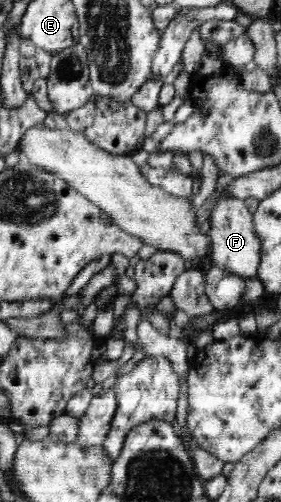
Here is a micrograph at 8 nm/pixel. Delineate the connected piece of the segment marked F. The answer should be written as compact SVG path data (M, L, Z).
M235 197L221 199L212 209L210 223L208 235L210 235L212 245L209 259L213 261L213 265L226 269L245 281L255 278L260 280L260 277L258 277L261 252L260 239L256 235L252 214L245 206L245 202Z

